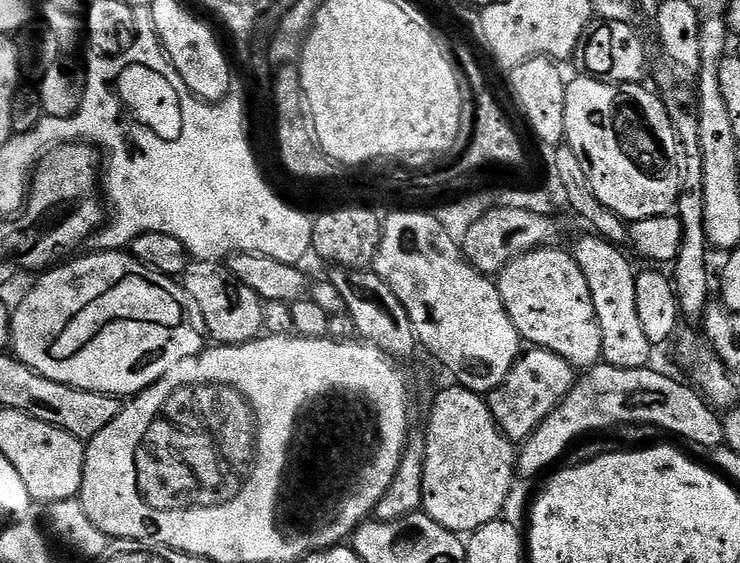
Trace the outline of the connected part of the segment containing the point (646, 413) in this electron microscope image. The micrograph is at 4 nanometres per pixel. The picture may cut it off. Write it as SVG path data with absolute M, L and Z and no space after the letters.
M601 362L587 369L567 398L548 415L546 422L542 422L529 440L523 441L518 452L519 475L547 473L553 467L551 464L579 436L600 432L603 428L616 428L619 424L653 424L664 432L685 436L700 448L719 449L724 444L724 421L712 405L695 388L687 383L679 384L674 377L663 376L654 368L619 368Z

